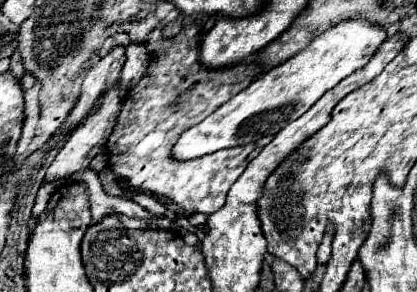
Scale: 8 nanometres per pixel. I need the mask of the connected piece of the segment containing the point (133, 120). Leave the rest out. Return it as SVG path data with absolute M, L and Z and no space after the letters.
M163 23L157 25L147 39L147 49L155 61L149 65L145 77L127 93L117 125L107 141L109 165L119 177L127 179L129 187L135 191L169 197L173 203L183 207L187 215L209 215L223 207L227 191L245 171L245 157L253 147L223 149L223 153L205 155L185 163L173 161L169 157L169 147L173 147L177 135L195 123L201 123L233 95L249 87L249 83L259 75L259 67L255 63L243 63L223 69L207 69L199 63L197 25L187 25L171 41L161 37L161 27Z

